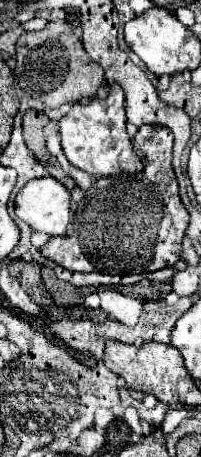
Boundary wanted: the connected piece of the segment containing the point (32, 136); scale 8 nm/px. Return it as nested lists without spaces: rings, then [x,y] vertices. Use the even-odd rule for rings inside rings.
[[[27,110],[23,116],[23,138],[27,148],[33,152],[33,156],[47,168],[47,172],[51,170],[51,166],[61,166],[47,150],[45,146],[45,136],[43,136],[43,128],[47,124],[47,116],[39,110]]]

